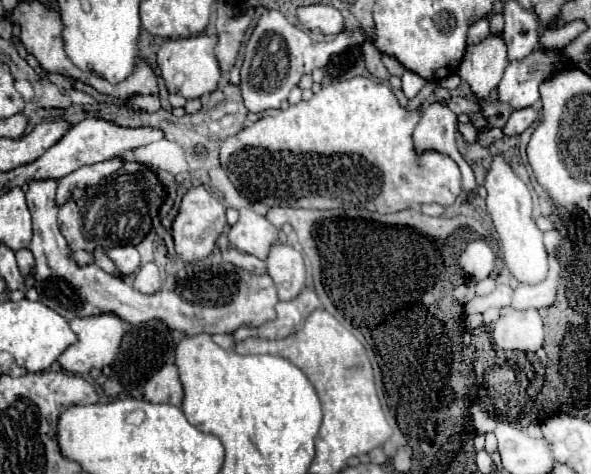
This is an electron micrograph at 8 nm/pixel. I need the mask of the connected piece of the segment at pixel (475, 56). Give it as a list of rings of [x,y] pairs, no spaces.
[[[489,34],[479,44],[467,46],[467,52],[457,68],[457,76],[465,80],[477,98],[487,98],[497,88],[507,68],[507,44],[503,34]]]

